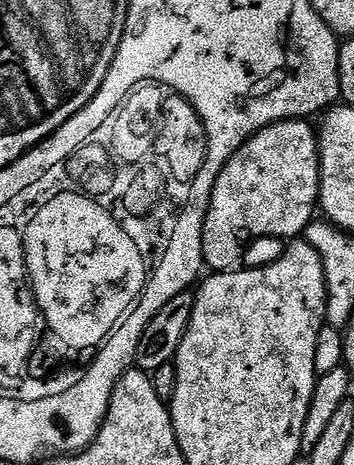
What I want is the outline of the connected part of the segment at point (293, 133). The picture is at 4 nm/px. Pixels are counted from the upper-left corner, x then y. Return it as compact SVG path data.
M307 119L303 120L280 120L272 124L269 128L263 128L258 134L254 134L249 140L239 148L232 157L226 162L222 174L216 180L216 185L212 191L212 202L209 207L206 218L204 219L204 233L202 234L202 254L204 262L213 273L231 272L241 267L244 255L248 252L248 247L255 240L264 240L267 236L288 236L287 238L296 238L301 235L313 222L318 212L318 201L320 198L320 142L318 132L315 127L311 128Z

